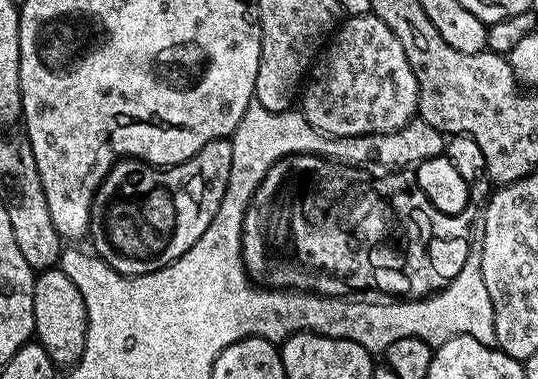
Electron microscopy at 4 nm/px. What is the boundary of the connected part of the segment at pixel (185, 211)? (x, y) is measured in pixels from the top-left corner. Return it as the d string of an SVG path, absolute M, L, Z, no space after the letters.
M229 138L213 139L191 159L175 167L151 167L141 159L119 159L94 192L94 204L90 206L88 239L94 242L93 254L122 275L143 275L169 267L172 261L188 253L188 249L200 241L200 233L204 233L212 217L216 217L231 169L232 145Z

